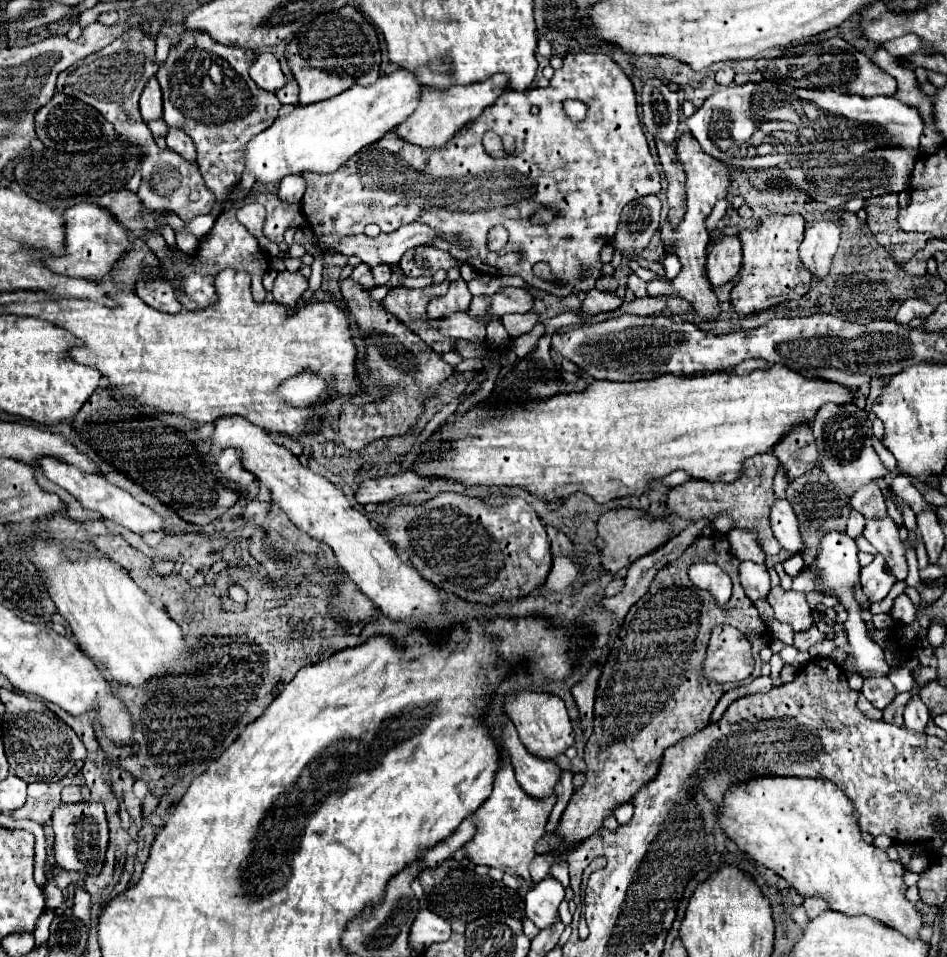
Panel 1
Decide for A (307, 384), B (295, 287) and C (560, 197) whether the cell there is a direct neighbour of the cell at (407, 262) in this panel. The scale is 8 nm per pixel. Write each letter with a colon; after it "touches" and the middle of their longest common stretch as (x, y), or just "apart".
A: apart
B: apart
C: touches (453, 257)

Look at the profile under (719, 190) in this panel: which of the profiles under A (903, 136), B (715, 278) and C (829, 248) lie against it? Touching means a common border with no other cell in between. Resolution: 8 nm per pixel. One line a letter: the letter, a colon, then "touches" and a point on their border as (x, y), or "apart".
A: touches (707, 153)
B: touches (705, 266)
C: apart

